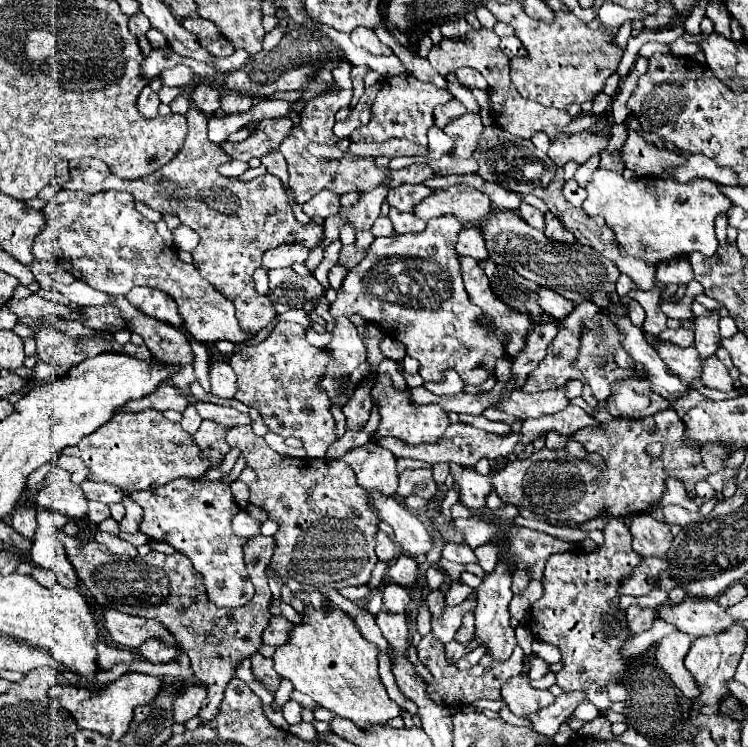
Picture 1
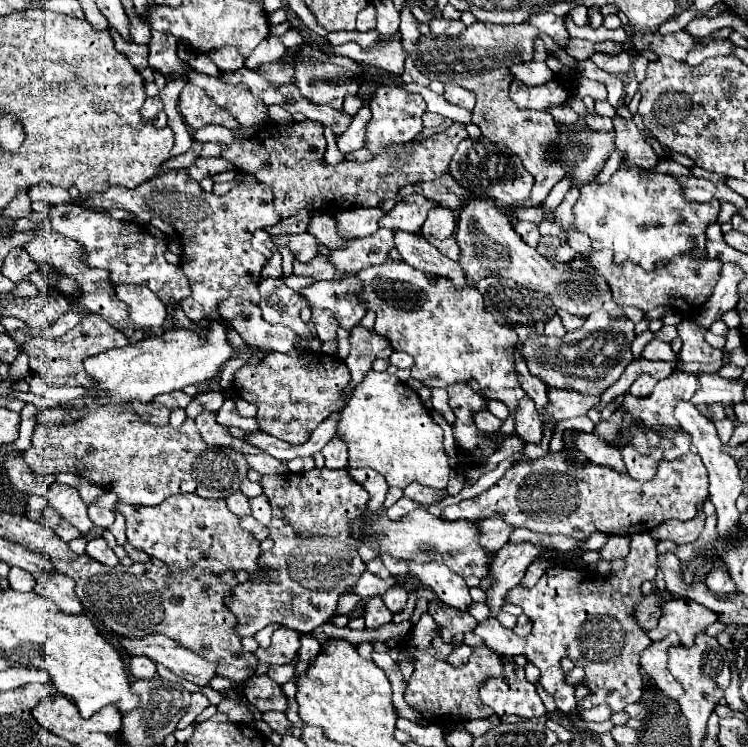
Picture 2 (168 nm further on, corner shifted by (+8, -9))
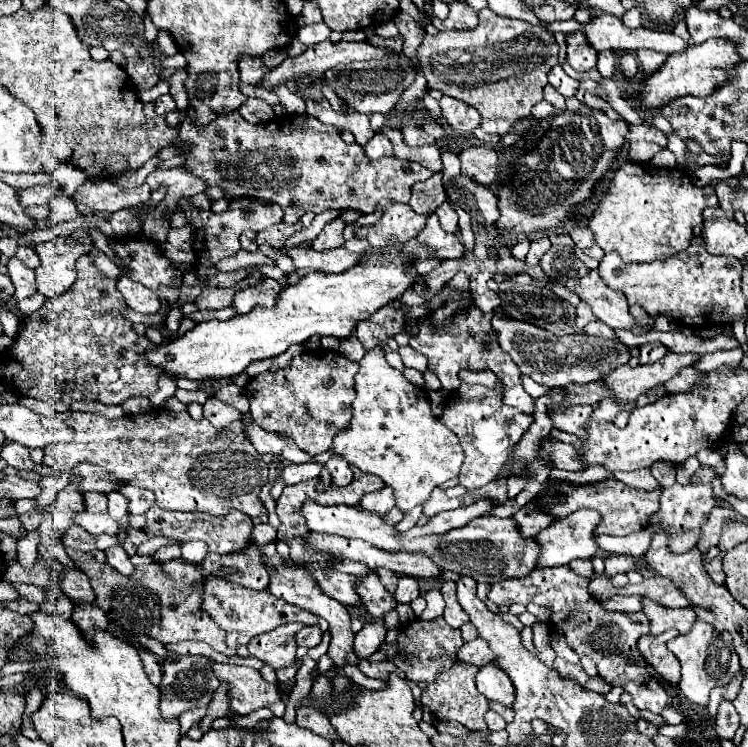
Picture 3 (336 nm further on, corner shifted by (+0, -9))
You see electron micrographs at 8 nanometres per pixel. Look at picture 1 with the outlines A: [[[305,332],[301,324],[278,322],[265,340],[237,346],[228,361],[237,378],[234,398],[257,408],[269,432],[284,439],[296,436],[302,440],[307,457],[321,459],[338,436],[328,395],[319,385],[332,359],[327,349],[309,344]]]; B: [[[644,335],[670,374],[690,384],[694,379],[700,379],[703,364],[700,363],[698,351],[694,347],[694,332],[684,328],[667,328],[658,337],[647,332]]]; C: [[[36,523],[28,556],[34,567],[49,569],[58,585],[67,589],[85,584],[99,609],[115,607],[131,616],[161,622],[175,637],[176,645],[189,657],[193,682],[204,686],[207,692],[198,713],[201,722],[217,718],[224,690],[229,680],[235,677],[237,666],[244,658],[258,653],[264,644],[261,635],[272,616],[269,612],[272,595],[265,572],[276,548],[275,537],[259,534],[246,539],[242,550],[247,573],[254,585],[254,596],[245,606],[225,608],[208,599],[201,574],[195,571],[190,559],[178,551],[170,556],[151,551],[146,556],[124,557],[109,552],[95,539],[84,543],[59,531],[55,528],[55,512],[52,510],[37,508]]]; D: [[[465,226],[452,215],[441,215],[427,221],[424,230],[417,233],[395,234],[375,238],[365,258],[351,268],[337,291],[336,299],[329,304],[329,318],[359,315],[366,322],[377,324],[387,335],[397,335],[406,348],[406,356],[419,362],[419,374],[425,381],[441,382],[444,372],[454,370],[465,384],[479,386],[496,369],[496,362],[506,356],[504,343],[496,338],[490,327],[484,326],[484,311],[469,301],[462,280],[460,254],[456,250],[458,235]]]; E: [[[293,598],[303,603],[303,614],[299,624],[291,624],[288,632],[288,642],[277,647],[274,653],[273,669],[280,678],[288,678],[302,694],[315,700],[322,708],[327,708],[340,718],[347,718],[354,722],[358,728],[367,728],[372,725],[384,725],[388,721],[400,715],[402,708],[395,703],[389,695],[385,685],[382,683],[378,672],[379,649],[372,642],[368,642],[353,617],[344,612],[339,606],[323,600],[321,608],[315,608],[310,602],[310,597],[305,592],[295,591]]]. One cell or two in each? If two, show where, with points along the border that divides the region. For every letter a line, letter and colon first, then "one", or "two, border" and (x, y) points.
A: one
B: two, border (657, 337), (682, 347), (693, 347)
C: two, border (58, 530), (57, 537), (63, 544), (64, 552), (75, 570), (79, 584)
D: one
E: one

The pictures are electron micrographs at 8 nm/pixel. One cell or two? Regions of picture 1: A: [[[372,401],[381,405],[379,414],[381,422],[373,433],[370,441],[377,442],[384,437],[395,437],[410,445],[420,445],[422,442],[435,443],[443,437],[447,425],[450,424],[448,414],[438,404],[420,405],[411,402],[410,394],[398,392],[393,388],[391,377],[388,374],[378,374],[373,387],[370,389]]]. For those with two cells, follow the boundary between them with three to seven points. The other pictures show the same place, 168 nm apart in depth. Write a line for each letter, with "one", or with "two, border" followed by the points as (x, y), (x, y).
A: one

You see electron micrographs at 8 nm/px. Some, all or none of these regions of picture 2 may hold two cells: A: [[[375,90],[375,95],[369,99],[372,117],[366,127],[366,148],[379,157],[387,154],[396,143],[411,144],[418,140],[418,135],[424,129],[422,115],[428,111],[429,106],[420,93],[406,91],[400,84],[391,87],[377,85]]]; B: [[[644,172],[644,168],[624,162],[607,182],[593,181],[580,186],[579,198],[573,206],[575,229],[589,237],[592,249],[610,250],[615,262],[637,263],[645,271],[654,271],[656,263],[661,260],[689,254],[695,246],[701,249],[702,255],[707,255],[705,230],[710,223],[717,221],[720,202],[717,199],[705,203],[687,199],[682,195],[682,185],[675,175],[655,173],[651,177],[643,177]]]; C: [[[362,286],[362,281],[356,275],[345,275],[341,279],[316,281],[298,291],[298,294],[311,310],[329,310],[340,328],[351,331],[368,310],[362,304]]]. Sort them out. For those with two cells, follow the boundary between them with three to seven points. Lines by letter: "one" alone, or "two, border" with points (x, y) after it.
A: one
B: one
C: one

